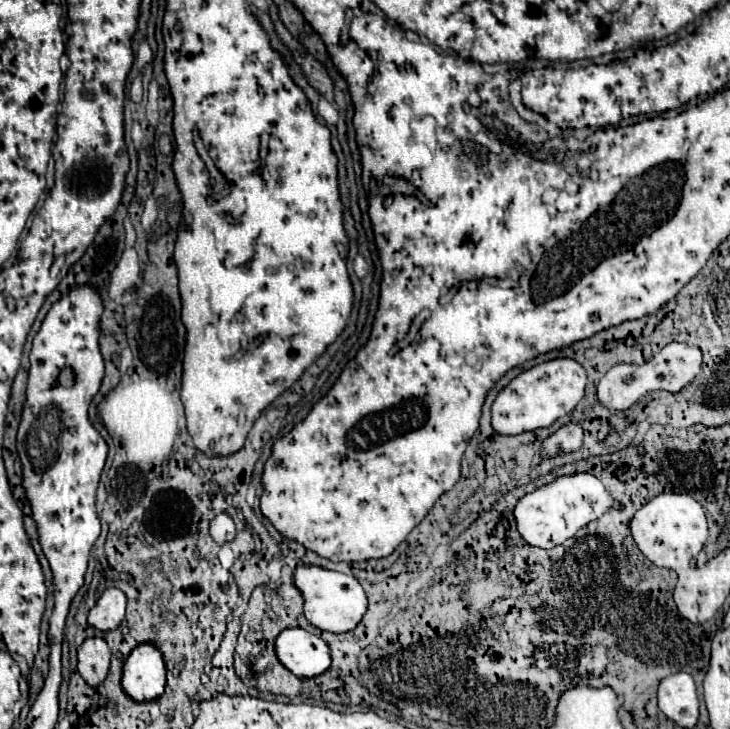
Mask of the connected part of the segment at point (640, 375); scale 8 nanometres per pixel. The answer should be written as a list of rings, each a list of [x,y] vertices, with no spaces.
[[[669,343],[665,345],[649,363],[643,367],[635,365],[613,365],[597,385],[597,399],[607,409],[623,411],[629,409],[637,399],[641,399],[649,391],[671,391],[677,393],[685,385],[689,385],[701,369],[701,351],[697,347],[689,347],[685,343]]]

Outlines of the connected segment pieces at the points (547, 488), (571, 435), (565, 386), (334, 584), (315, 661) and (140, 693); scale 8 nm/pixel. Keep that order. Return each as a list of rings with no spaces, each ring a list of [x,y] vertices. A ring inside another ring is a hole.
[[[575,473],[555,477],[551,483],[523,495],[517,501],[513,515],[517,521],[517,531],[529,545],[553,549],[571,539],[587,523],[599,519],[609,507],[613,507],[613,497],[607,493],[603,483],[593,473]]]
[[[569,423],[545,439],[543,455],[551,457],[559,451],[575,451],[579,447],[581,447],[581,427],[577,423]]]
[[[575,359],[543,361],[511,379],[495,397],[491,405],[491,425],[499,435],[519,435],[525,431],[553,425],[559,417],[569,415],[583,397],[587,383],[585,369]]]
[[[297,565],[293,569],[293,585],[303,595],[303,601],[305,601],[303,611],[305,611],[307,621],[321,631],[347,633],[355,629],[355,625],[363,619],[367,611],[365,591],[353,575],[323,569],[317,565]]]
[[[285,629],[275,639],[275,653],[283,667],[297,677],[317,677],[331,665],[327,643],[305,629]]]
[[[151,643],[137,645],[123,663],[123,691],[133,701],[153,701],[165,689],[165,661]]]

